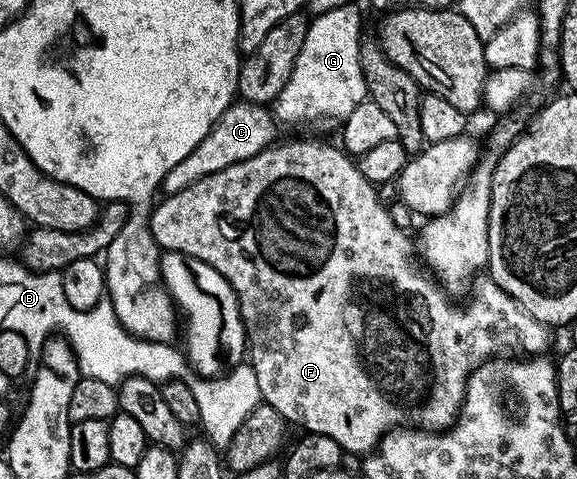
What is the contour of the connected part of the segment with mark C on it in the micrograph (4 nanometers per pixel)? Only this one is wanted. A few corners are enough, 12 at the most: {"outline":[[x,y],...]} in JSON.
{"outline":[[234,102],[162,177],[164,196],[277,139],[263,104]]}

